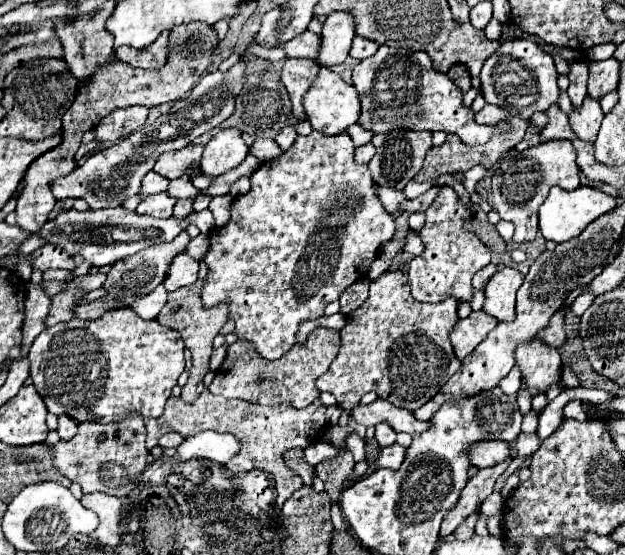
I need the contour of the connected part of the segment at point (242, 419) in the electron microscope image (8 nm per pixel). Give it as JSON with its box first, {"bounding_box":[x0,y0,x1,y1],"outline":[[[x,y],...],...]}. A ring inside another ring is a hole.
{"bounding_box":[144,389,326,507],"outline":[[[204,389],[192,403],[184,401],[182,397],[172,395],[166,401],[166,409],[160,417],[144,417],[144,425],[148,431],[146,447],[152,449],[158,443],[158,437],[166,431],[178,431],[184,437],[190,437],[190,435],[206,431],[206,429],[228,431],[242,441],[242,453],[238,453],[238,457],[228,461],[226,467],[232,473],[252,471],[252,469],[262,469],[262,471],[272,473],[276,489],[278,489],[278,503],[276,505],[282,507],[282,503],[296,489],[302,487],[302,479],[296,473],[292,473],[292,469],[286,467],[282,455],[284,455],[284,451],[292,449],[292,447],[304,449],[304,445],[310,445],[320,439],[320,435],[326,427],[324,411],[326,411],[326,405],[322,405],[320,399],[316,399],[314,403],[310,403],[304,409],[296,409],[292,403],[288,403],[288,405],[286,403],[258,405],[258,403],[246,403],[240,399],[224,399],[220,395],[208,393],[208,389]]]}

